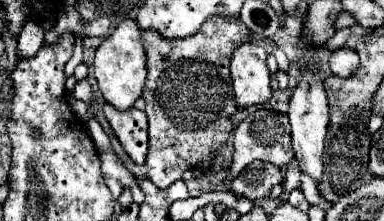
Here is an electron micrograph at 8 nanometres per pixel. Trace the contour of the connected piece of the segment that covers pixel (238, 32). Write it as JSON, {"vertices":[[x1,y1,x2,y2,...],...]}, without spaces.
{"vertices":[[210,16,196,36,180,40,164,40,158,32,142,32,148,68,142,98,150,124,146,170,158,188,168,188,182,178,184,170,192,170,200,162,210,166,210,154,214,150,220,152,226,144,232,132,232,118,238,110,230,80,230,58,236,46,250,42,250,36,252,32,240,16,236,20]]}

